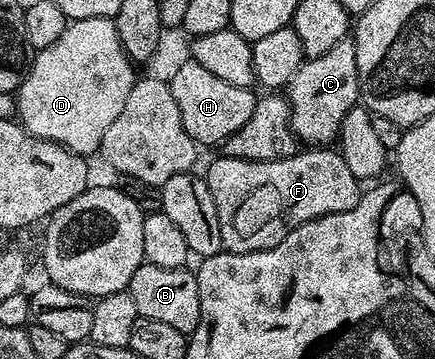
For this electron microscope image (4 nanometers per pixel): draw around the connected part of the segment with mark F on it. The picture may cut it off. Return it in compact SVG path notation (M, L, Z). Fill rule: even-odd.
M314 147L311 153L299 151L293 157L279 161L249 161L218 155L204 170L208 191L216 203L216 215L220 215L220 239L222 248L228 253L251 253L276 247L280 239L287 237L296 227L317 217L340 211L352 211L360 196L360 183L348 171L341 152L330 147Z

